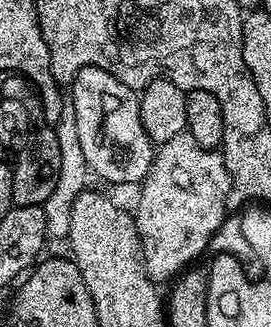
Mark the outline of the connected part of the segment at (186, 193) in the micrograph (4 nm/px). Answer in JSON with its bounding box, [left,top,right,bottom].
[135,132,231,284]

